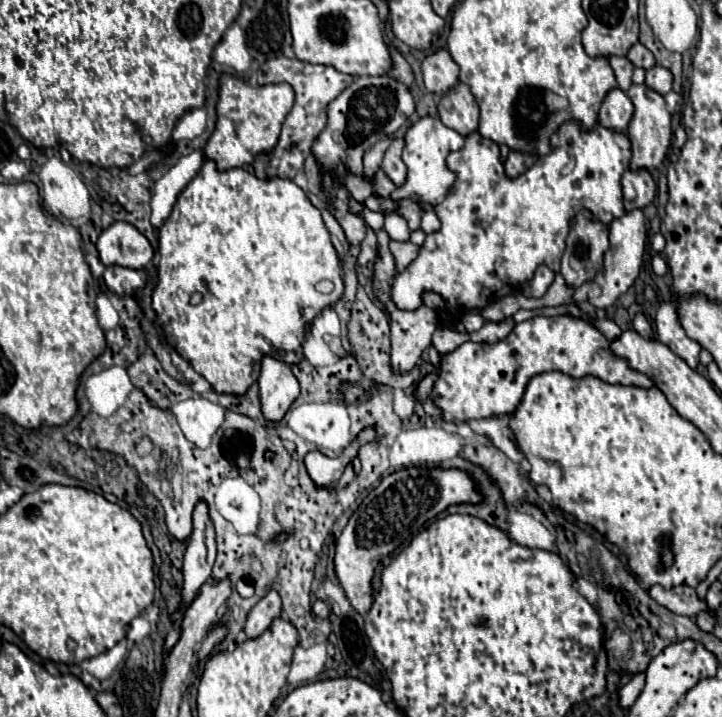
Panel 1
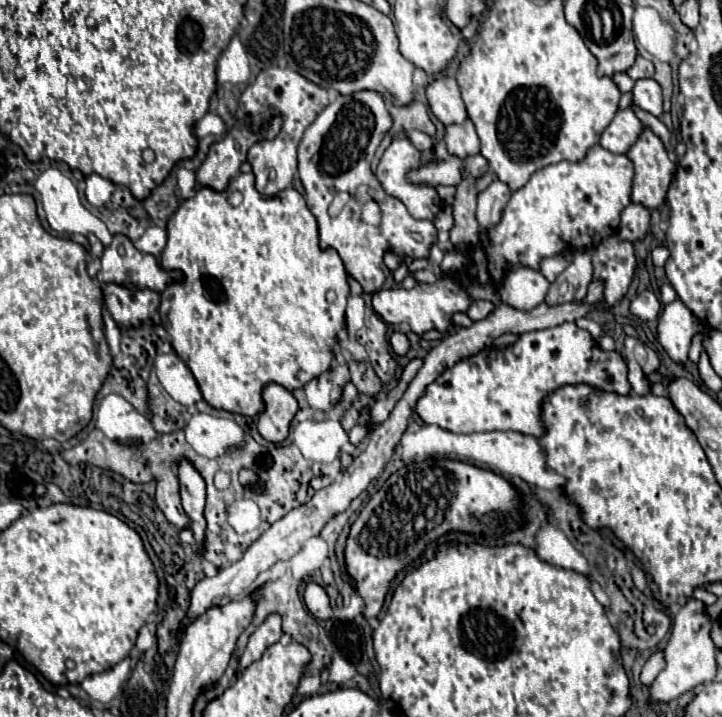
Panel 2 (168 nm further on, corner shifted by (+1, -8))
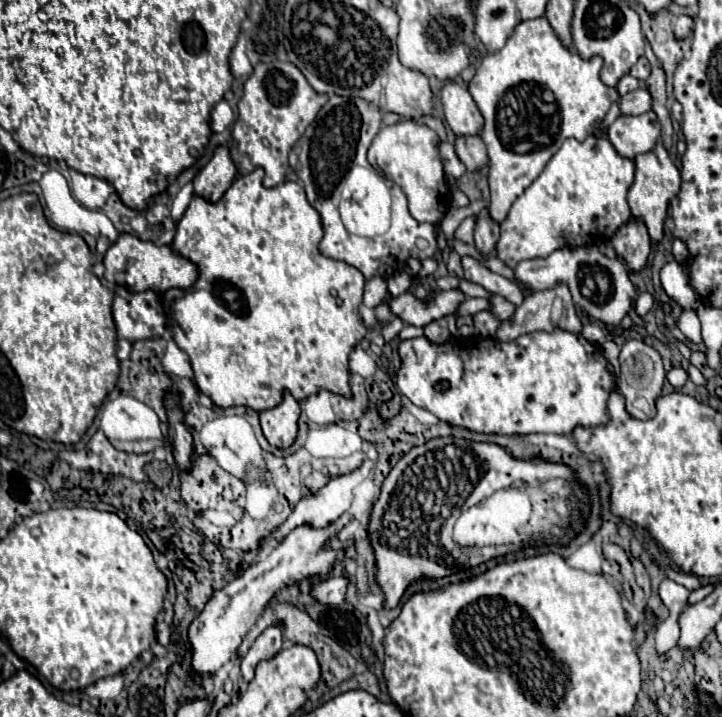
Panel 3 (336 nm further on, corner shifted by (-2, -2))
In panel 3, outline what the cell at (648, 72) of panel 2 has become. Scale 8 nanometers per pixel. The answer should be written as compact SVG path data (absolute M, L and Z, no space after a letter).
M639 57L639 61L631 67L631 75L637 77L639 81L645 81L649 77L649 73L651 73L651 67L649 67L647 57Z

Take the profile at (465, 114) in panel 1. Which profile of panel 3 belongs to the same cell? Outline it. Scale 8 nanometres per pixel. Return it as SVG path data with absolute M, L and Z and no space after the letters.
M465 135L465 137L457 137L455 141L455 153L461 159L461 163L469 169L475 171L481 165L487 163L487 147L481 141L479 135Z

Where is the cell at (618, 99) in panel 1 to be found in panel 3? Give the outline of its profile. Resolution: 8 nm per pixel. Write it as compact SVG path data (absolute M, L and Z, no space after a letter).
M647 111L643 115L621 115L607 129L613 147L627 159L651 151L655 147L655 141L659 141L659 133L661 127L653 111Z

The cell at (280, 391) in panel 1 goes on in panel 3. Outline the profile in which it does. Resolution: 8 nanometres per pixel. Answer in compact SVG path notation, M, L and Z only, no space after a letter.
M283 391L283 401L277 407L261 413L261 429L267 441L279 449L293 445L297 437L299 413L299 401L289 391Z

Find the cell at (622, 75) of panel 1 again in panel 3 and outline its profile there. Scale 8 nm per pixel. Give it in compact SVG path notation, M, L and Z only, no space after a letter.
M623 75L623 77L619 79L617 91L619 91L621 95L627 95L629 91L635 91L637 87L639 87L639 81L637 81L635 77L631 77L631 75Z

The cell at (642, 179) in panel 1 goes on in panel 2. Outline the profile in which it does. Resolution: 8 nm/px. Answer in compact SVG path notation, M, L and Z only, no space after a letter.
M628 205L622 211L620 227L618 227L618 239L620 241L640 241L648 233L650 227L650 211L642 205Z

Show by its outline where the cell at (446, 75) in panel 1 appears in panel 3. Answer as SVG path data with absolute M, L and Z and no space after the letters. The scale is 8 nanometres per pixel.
M449 81L441 89L441 105L445 119L455 135L479 133L479 125L483 125L481 123L483 117L463 83Z

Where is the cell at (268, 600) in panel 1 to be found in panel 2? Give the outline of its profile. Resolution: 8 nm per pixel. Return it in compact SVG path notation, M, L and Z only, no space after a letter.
M270 615L260 627L256 627L256 631L250 635L248 647L244 651L244 655L240 657L240 667L246 669L248 665L252 665L254 661L258 661L264 651L274 645L276 641L280 641L282 637L282 619L280 615Z

